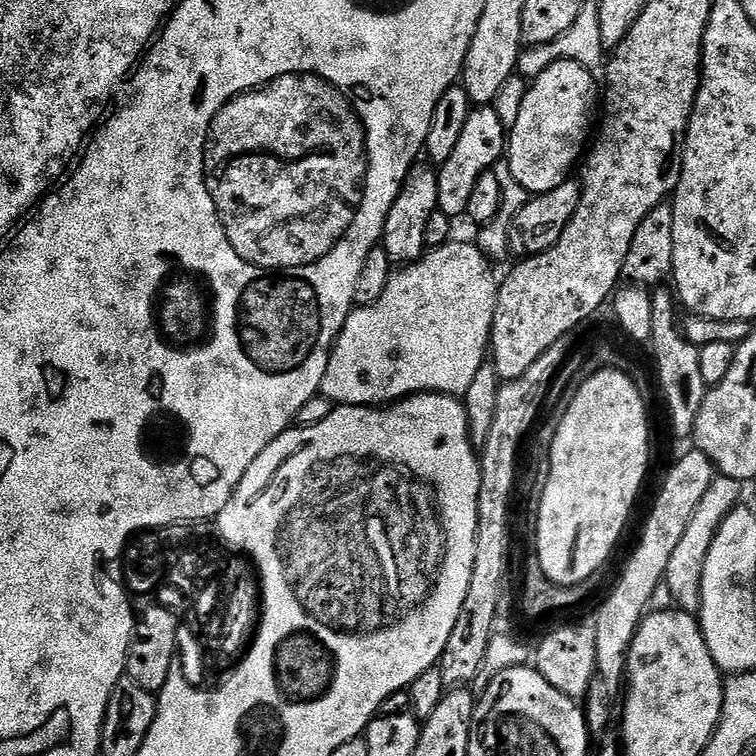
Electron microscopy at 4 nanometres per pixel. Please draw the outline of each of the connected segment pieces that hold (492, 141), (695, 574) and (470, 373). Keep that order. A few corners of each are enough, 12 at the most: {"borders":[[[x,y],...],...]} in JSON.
{"borders":[[[473,107],[439,165],[438,211],[468,211],[478,178],[506,156],[495,107]],[[717,475],[666,566],[675,603],[700,607],[702,566],[741,481]],[[475,243],[393,271],[322,374],[333,405],[463,397],[497,277]]]}

